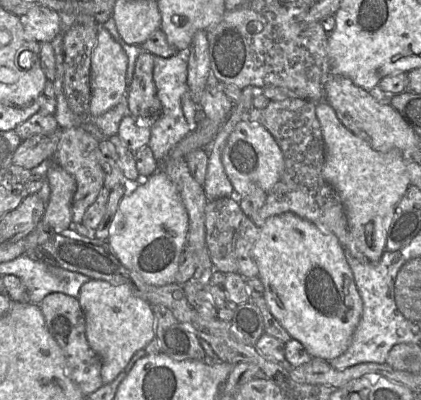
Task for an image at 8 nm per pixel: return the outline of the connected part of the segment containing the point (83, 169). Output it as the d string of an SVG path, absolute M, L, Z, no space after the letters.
M81 125L62 129L56 152L51 158L76 181L76 191L72 200L72 221L82 223L88 207L96 200L104 187L105 175L100 165L99 140L85 131Z

